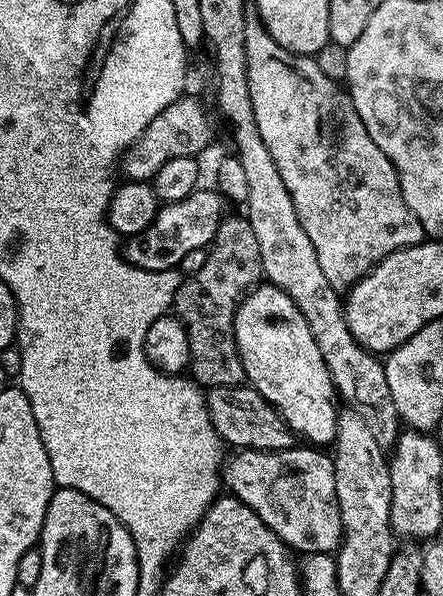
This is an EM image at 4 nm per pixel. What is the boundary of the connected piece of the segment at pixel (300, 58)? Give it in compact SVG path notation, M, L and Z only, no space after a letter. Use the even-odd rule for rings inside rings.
M249 18L245 21L245 53L247 54L247 86L251 90L251 107L255 110L255 122L259 126L259 134L263 134L263 142L267 142L267 150L271 150L271 158L275 158L275 166L279 166L279 175L287 185L287 194L291 194L291 202L295 202L295 214L299 214L299 222L303 230L307 230L307 238L311 238L315 246L319 266L323 269L327 282L331 282L333 289L344 293L358 280L363 279L380 260L387 258L387 254L422 243L426 239L425 231L419 218L411 214L411 206L403 202L403 190L399 186L395 166L389 161L387 154L383 154L383 150L375 146L375 138L367 134L367 126L363 126L363 118L359 118L348 91L338 81L327 78L327 74L319 70L314 57L304 56L279 46L279 42L275 42L275 38L267 34L267 30L256 18Z

